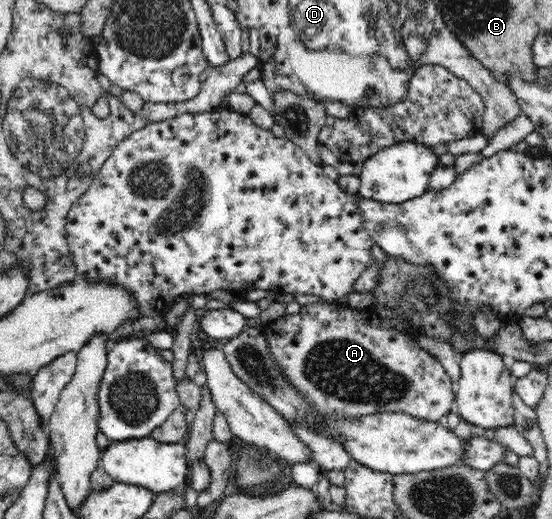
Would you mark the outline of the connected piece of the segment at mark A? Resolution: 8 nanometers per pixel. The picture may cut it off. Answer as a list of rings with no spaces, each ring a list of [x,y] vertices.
[[[319,300],[302,305],[298,312],[286,314],[262,326],[262,331],[280,369],[318,412],[346,418],[380,411],[402,411],[418,419],[442,423],[451,412],[455,394],[450,376],[442,364],[420,347],[414,335],[386,327],[379,315],[371,316],[365,310],[351,309],[347,304]]]

